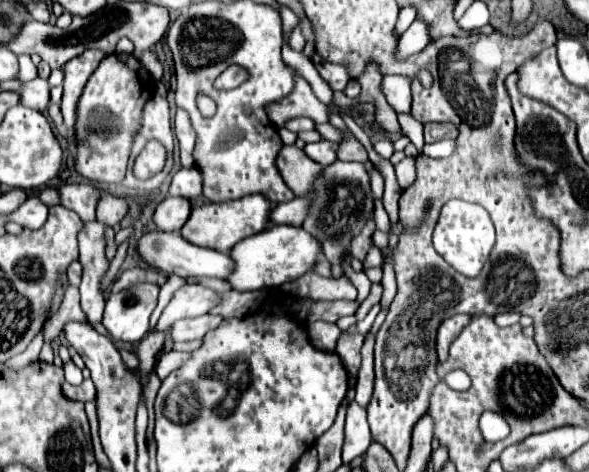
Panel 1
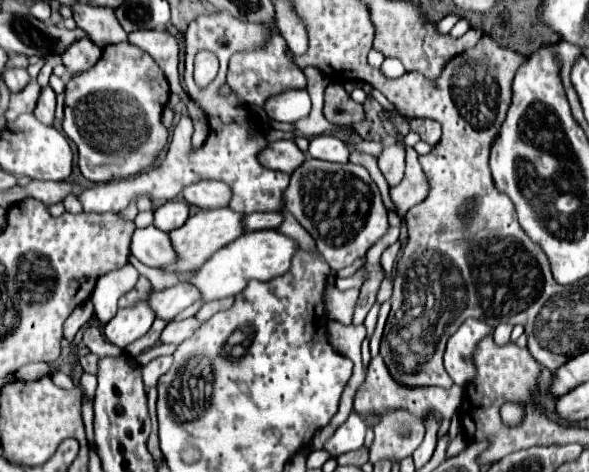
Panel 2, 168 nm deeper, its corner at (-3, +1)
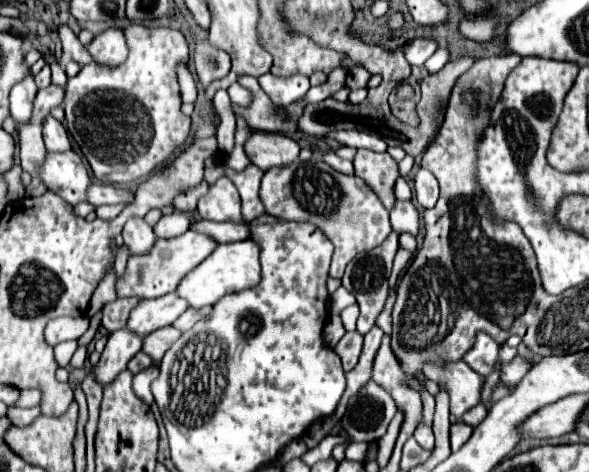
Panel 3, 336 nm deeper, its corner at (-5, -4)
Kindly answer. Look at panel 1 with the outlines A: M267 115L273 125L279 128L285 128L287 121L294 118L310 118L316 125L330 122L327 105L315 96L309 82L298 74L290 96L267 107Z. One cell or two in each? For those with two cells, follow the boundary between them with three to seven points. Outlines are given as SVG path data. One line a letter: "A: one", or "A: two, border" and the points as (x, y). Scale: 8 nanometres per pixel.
A: one

